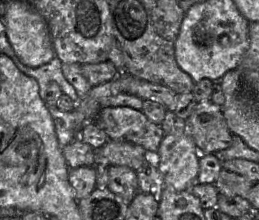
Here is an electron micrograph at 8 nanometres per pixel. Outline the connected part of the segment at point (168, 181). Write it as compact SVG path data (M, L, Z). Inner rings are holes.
M165 134L157 153L165 188L177 192L190 190L197 181L200 157L191 134Z

